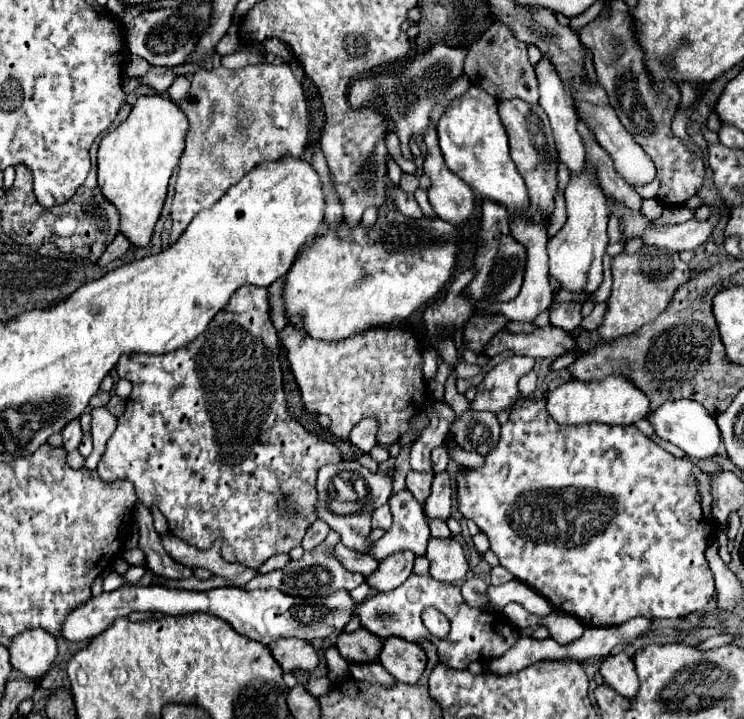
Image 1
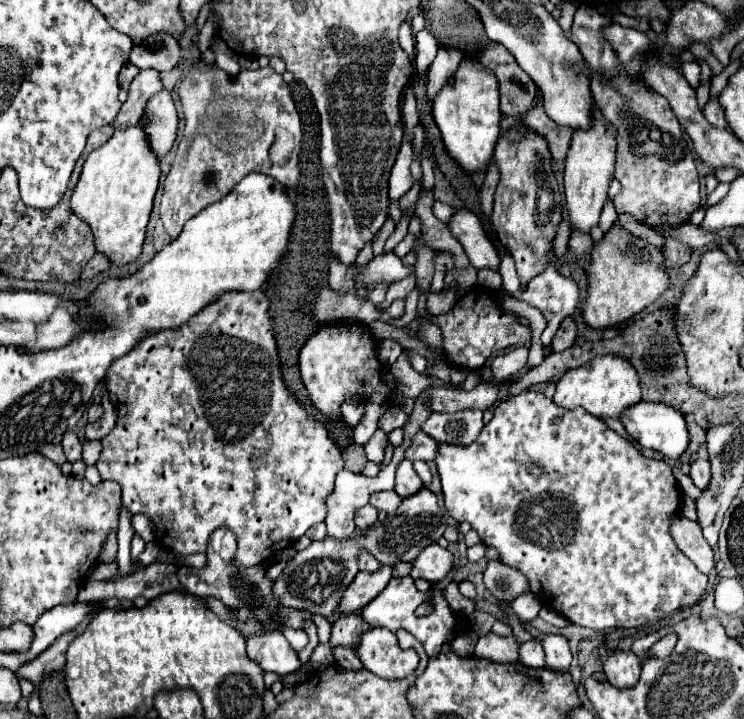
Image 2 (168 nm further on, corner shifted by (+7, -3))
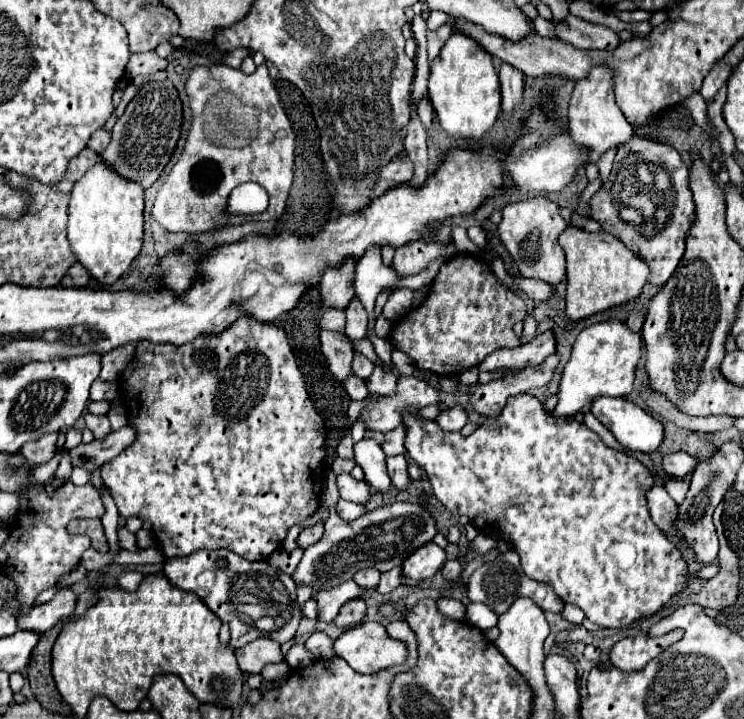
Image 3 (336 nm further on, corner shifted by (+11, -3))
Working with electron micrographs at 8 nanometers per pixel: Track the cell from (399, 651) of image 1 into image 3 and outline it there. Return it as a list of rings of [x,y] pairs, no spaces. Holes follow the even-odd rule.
[[[360,623],[360,627],[346,629],[334,641],[334,651],[346,659],[354,671],[366,675],[400,665],[408,657],[406,645],[392,639],[382,623]]]

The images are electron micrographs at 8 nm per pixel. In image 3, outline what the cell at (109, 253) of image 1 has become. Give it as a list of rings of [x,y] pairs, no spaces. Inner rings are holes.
[[[74,263],[70,267],[70,271],[66,273],[66,277],[62,279],[64,287],[90,287],[92,285],[92,277],[86,275],[86,267],[80,263]]]

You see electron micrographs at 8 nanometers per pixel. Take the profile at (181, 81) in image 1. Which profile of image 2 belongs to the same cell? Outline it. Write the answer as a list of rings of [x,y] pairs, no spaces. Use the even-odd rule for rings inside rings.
[[[162,89],[156,95],[152,95],[152,99],[144,107],[142,123],[152,153],[156,155],[156,159],[164,159],[166,153],[172,149],[172,143],[176,139],[176,129],[178,129],[178,113],[170,91]]]

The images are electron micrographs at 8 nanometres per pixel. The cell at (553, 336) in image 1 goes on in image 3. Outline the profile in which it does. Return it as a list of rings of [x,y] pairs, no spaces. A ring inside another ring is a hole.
[[[460,253],[438,271],[428,299],[398,321],[392,345],[410,355],[420,369],[456,375],[476,367],[496,349],[518,347],[520,339],[514,335],[513,327],[524,320],[526,313],[526,301],[500,285],[490,267],[484,267],[470,253]]]

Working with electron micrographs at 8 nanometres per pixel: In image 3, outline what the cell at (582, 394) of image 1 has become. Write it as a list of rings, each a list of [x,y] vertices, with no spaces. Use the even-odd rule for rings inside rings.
[[[606,321],[586,327],[572,349],[572,357],[564,367],[560,387],[558,387],[558,405],[554,415],[570,417],[582,411],[586,405],[592,405],[598,397],[628,397],[634,385],[634,369],[640,359],[642,335],[632,333],[622,321]]]

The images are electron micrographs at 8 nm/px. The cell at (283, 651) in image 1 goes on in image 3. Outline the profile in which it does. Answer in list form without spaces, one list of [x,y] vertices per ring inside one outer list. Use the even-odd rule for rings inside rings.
[[[260,635],[252,643],[246,643],[244,647],[238,647],[236,657],[244,673],[260,673],[262,667],[270,663],[282,663],[284,659],[280,651],[280,643],[276,643],[266,635]]]

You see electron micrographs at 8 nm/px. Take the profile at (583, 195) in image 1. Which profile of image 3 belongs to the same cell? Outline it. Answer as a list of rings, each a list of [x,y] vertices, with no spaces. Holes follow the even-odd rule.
[[[592,71],[592,75],[588,75],[586,81],[576,83],[568,105],[568,121],[572,141],[588,149],[588,163],[594,165],[608,149],[628,141],[630,135],[634,133],[634,127],[626,121],[624,113],[614,103],[612,83],[608,83],[608,71]]]

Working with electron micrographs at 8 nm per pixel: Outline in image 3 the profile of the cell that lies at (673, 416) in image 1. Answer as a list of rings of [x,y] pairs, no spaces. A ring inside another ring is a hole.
[[[624,397],[596,399],[590,411],[624,447],[632,451],[654,453],[664,441],[664,425]]]

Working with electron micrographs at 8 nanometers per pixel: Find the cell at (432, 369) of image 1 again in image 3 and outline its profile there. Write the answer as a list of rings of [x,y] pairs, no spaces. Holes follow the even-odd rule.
[[[396,349],[392,351],[392,363],[394,363],[396,373],[400,373],[400,375],[414,375],[414,371],[416,371],[412,359],[408,359],[406,353],[396,351]]]

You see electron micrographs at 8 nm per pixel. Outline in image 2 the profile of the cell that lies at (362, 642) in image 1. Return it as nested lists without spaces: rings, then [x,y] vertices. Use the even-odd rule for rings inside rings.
[[[350,613],[350,615],[338,615],[332,623],[332,637],[330,637],[330,645],[338,647],[338,645],[350,645],[352,649],[356,649],[362,633],[366,633],[370,629],[370,625],[362,619],[362,615],[358,613]]]

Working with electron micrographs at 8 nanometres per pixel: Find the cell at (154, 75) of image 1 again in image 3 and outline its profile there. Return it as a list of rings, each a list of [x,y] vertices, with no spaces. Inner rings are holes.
[[[98,129],[92,137],[90,137],[90,141],[88,141],[88,147],[92,147],[94,151],[98,151],[98,153],[102,153],[106,147],[108,147],[108,143],[110,143],[110,139],[112,139],[112,131],[108,131],[108,129]]]

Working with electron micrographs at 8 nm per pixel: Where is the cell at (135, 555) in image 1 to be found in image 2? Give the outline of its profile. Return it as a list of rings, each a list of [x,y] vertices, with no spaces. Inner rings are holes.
[[[108,533],[108,539],[104,543],[104,551],[100,553],[100,561],[114,563],[116,561],[116,533]]]

